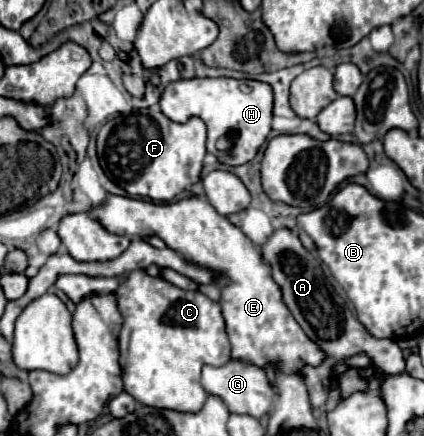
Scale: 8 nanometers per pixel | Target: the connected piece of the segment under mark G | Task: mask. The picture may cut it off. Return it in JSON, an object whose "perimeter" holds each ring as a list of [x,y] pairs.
{"perimeter":[[[230,359],[226,365],[214,367],[214,365],[204,365],[202,369],[202,387],[206,389],[208,395],[218,395],[230,409],[230,413],[240,413],[240,415],[252,415],[260,419],[266,415],[272,407],[272,401],[276,397],[276,391],[272,383],[266,377],[266,371],[262,367],[250,365],[248,361],[242,359]]]}

